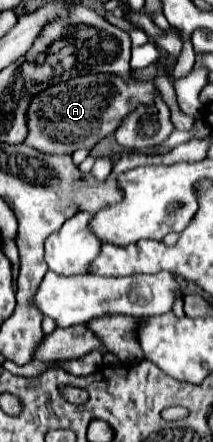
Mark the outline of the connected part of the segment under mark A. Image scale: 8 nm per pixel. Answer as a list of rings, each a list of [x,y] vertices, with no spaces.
[[[158,63],[148,69],[134,71],[134,83],[124,83],[114,75],[84,75],[48,87],[42,95],[34,95],[30,101],[30,111],[26,113],[28,137],[24,143],[48,155],[74,153],[82,147],[92,149],[98,139],[114,133],[120,125],[120,119],[136,105],[152,103],[156,93],[152,79],[160,73],[164,73],[164,69]]]

